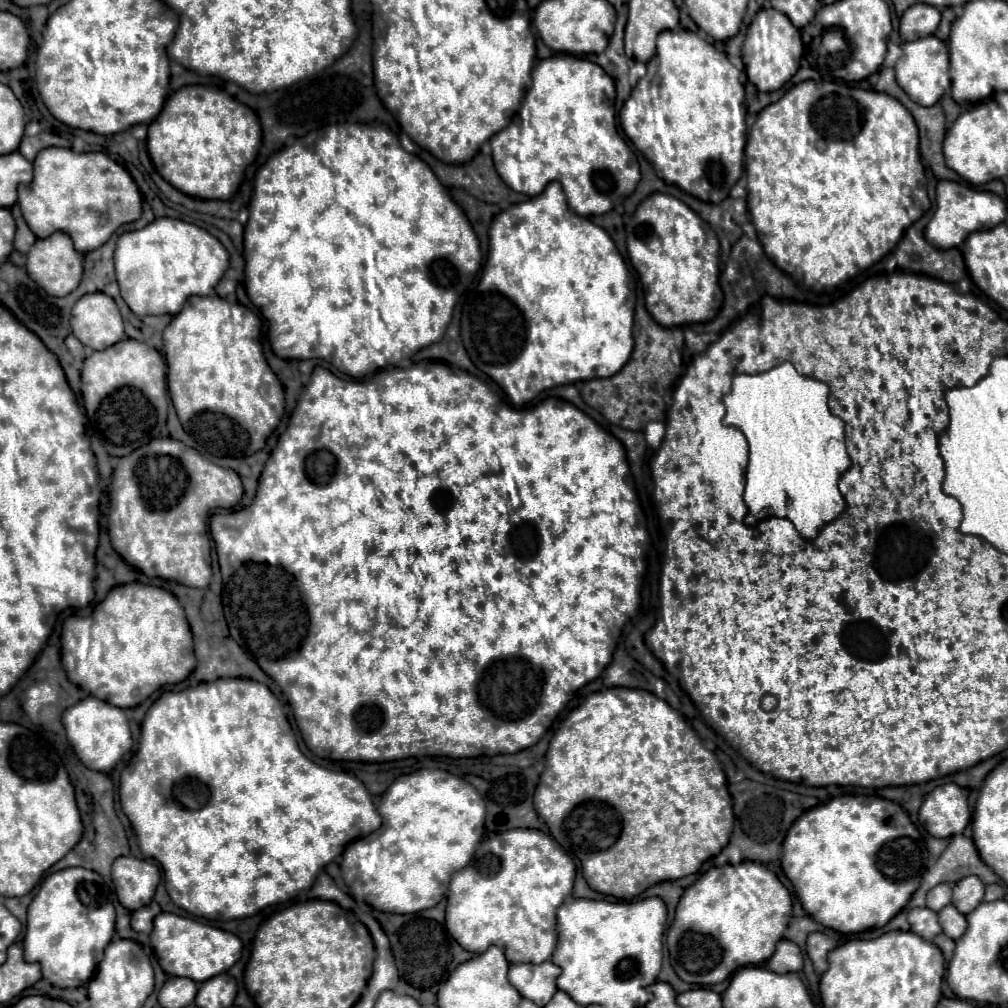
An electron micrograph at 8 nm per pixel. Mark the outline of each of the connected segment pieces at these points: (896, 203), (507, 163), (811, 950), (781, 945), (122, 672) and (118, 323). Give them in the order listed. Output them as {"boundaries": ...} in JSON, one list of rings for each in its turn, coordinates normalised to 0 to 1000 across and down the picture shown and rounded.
{"boundaries":[[[[800,79],[784,87],[772,101],[760,105],[752,113],[752,119],[746,125],[744,135],[742,135],[740,177],[742,177],[742,185],[740,185],[742,187],[742,210],[752,230],[752,238],[758,244],[758,250],[774,268],[784,272],[794,284],[806,286],[810,290],[817,286],[827,286],[839,280],[841,276],[851,274],[859,266],[863,266],[867,260],[871,260],[875,254],[883,251],[895,236],[895,232],[923,206],[923,198],[919,192],[917,165],[915,165],[913,149],[911,149],[911,127],[907,123],[907,117],[901,113],[901,109],[893,101],[889,101],[889,97],[877,91],[869,91],[869,89],[845,87],[845,85],[839,85],[837,81]]],[[[550,54],[536,60],[528,69],[528,83],[520,95],[514,111],[514,123],[506,123],[486,137],[492,171],[508,188],[534,194],[546,179],[558,183],[563,204],[575,214],[601,212],[621,194],[625,194],[635,181],[635,167],[629,151],[611,129],[611,87],[609,79],[589,62],[565,54]]],[[[808,925],[808,927],[802,929],[800,944],[802,944],[804,952],[808,954],[808,960],[810,960],[812,966],[815,966],[815,964],[821,960],[819,948],[821,948],[821,944],[827,942],[829,938],[831,938],[831,937],[829,937],[823,929],[819,929],[819,927],[815,927],[815,925]]],[[[774,933],[770,937],[770,944],[764,950],[764,962],[778,966],[778,964],[792,964],[796,962],[796,944],[792,937],[784,933]]],[[[127,577],[113,581],[107,591],[85,613],[69,611],[62,621],[62,661],[67,675],[91,690],[109,696],[117,702],[133,702],[143,696],[151,687],[163,679],[175,679],[187,673],[194,661],[190,627],[183,609],[183,603],[175,591],[163,583]]],[[[103,290],[81,294],[71,306],[69,323],[73,333],[91,347],[103,347],[125,335],[119,308]]]]}

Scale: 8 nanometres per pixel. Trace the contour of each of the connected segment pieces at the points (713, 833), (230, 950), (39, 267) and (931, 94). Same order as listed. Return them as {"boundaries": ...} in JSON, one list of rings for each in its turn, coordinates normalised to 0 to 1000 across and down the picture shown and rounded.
{"boundaries":[[[[601,683],[597,687],[589,687],[587,690],[581,692],[579,698],[575,698],[565,705],[558,716],[558,720],[551,725],[550,732],[546,734],[546,740],[542,746],[542,762],[536,768],[536,776],[530,786],[530,802],[534,806],[534,810],[542,815],[548,831],[563,847],[567,847],[567,849],[571,847],[585,881],[591,885],[609,889],[609,891],[619,891],[619,893],[625,893],[625,891],[637,887],[643,879],[647,879],[651,875],[673,873],[673,871],[688,867],[696,859],[698,853],[714,847],[714,843],[723,836],[728,819],[726,792],[722,786],[720,770],[716,766],[716,760],[710,754],[710,750],[694,738],[692,730],[681,718],[677,708],[673,708],[667,700],[663,700],[659,694],[655,694],[647,687],[633,685],[633,683]]],[[[161,905],[155,911],[149,937],[165,966],[185,968],[185,970],[190,970],[192,974],[202,974],[214,966],[224,964],[240,946],[240,935],[230,925],[206,919],[206,917],[198,917],[194,913],[181,911],[169,905]]],[[[56,230],[44,238],[34,240],[34,244],[28,250],[26,268],[28,268],[28,274],[40,286],[44,286],[50,294],[65,294],[71,288],[75,288],[79,278],[81,278],[83,254],[79,250],[75,250],[75,246],[73,246],[73,242],[65,230]]],[[[917,36],[905,42],[895,44],[895,58],[889,62],[889,81],[893,81],[895,89],[913,105],[927,105],[938,89],[942,89],[942,60],[940,60],[940,46],[925,36]]]]}

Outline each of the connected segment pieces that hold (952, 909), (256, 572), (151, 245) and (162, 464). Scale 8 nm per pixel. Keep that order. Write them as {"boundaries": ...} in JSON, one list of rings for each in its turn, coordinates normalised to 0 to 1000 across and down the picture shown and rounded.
{"boundaries":[[[[940,897],[937,903],[933,903],[931,911],[933,911],[933,917],[935,917],[935,925],[944,933],[950,933],[960,921],[958,909],[954,905],[950,905],[948,899],[944,899],[944,897]]],[[[415,359],[407,365],[383,365],[373,369],[367,375],[361,377],[343,377],[335,375],[327,367],[313,363],[310,369],[310,377],[304,383],[302,391],[298,393],[292,409],[288,411],[286,425],[278,431],[274,444],[270,446],[268,454],[262,460],[256,488],[248,502],[226,508],[226,510],[212,510],[208,514],[208,528],[214,540],[218,567],[220,567],[220,597],[222,597],[222,609],[228,623],[228,631],[240,641],[240,645],[250,653],[268,673],[278,681],[280,688],[289,700],[294,718],[298,722],[298,728],[304,736],[304,740],[317,752],[327,754],[353,754],[353,756],[387,756],[387,754],[399,754],[409,750],[446,750],[446,752],[470,752],[470,750],[492,750],[492,748],[510,748],[524,740],[530,740],[538,728],[546,722],[550,712],[556,706],[556,700],[560,702],[565,694],[565,688],[569,688],[579,679],[591,675],[591,671],[597,669],[597,665],[607,655],[609,637],[613,635],[619,619],[623,617],[627,609],[631,609],[635,600],[635,581],[639,571],[639,554],[635,542],[646,540],[646,533],[636,517],[637,504],[634,501],[632,491],[627,481],[627,471],[621,455],[621,446],[615,440],[613,435],[599,429],[585,413],[581,413],[577,407],[573,407],[569,401],[560,399],[556,395],[542,395],[534,403],[522,407],[522,405],[510,405],[510,403],[498,403],[496,393],[486,387],[482,379],[476,375],[454,367],[450,363],[438,361],[438,359]]],[[[155,216],[147,224],[123,230],[117,236],[115,242],[115,276],[119,282],[119,290],[127,306],[137,313],[143,313],[175,313],[187,294],[208,294],[212,290],[212,284],[220,276],[222,268],[226,266],[226,250],[218,242],[216,236],[212,236],[208,230],[196,226],[194,222],[187,222],[175,216]]],[[[169,433],[155,435],[147,438],[147,442],[141,442],[139,446],[133,446],[131,450],[117,454],[109,482],[109,508],[107,508],[107,528],[109,536],[113,534],[111,542],[129,562],[141,565],[145,571],[175,575],[190,583],[204,583],[210,571],[206,532],[208,508],[212,504],[234,502],[240,490],[242,490],[240,478],[232,466],[214,462],[212,458],[204,456],[196,446],[181,440],[179,437],[173,437]]]]}

